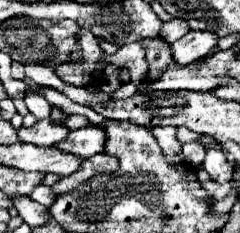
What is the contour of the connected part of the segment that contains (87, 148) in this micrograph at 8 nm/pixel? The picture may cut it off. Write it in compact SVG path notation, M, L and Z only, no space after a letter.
M87 125L69 133L69 137L57 143L59 149L69 151L81 159L89 159L95 153L101 153L107 143L107 133L99 125Z

